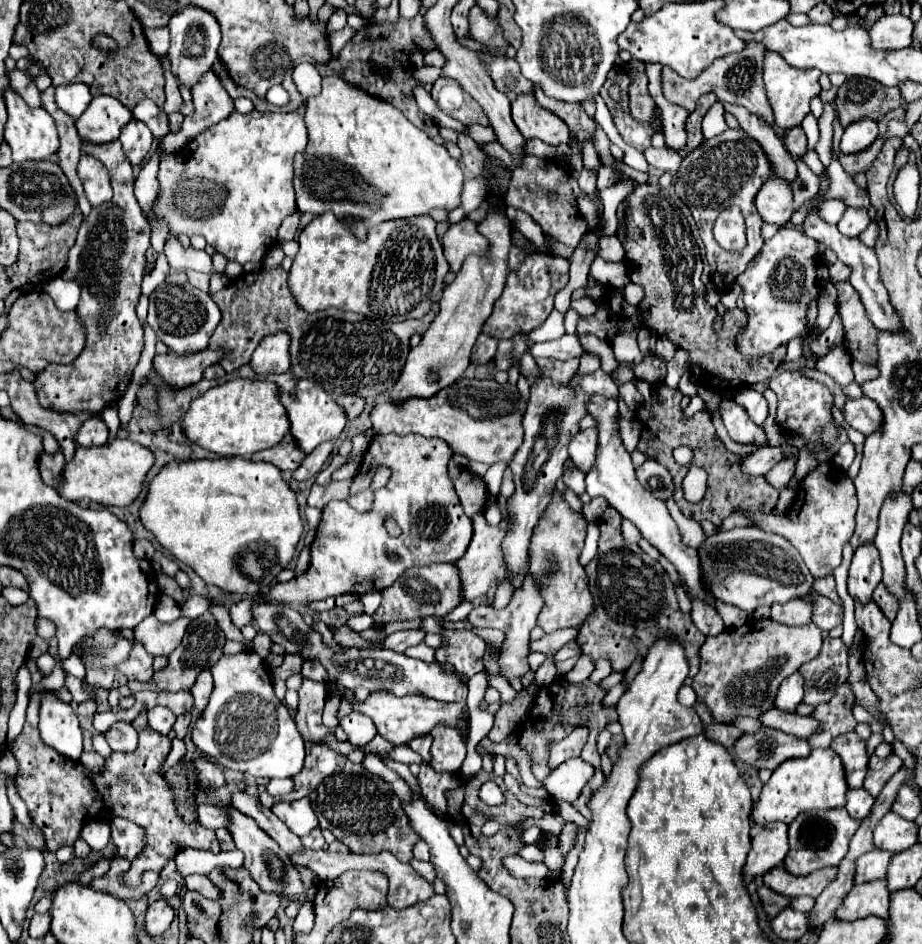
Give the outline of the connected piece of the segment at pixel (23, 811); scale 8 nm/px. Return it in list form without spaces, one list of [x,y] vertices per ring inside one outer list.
[[[7,779],[6,784],[7,784],[7,796],[10,804],[13,807],[17,820],[19,820],[19,822],[21,822],[23,825],[33,824],[28,814],[27,807],[17,792],[15,783],[12,780]]]

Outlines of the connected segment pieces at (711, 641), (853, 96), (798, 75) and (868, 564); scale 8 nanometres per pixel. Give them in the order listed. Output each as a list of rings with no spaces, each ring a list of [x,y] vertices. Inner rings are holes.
[[[749,620],[741,628],[733,628],[733,630],[727,628],[719,636],[709,636],[703,642],[703,646],[699,648],[701,668],[699,668],[699,674],[693,678],[691,686],[697,694],[697,700],[705,702],[705,706],[709,708],[715,722],[731,724],[739,716],[749,716],[749,718],[757,720],[767,710],[775,708],[777,688],[783,682],[783,678],[787,678],[787,676],[791,676],[791,672],[799,670],[801,664],[813,660],[821,650],[821,642],[823,642],[821,630],[815,624],[783,626],[773,620],[759,620],[759,622]]]
[[[847,78],[835,98],[835,108],[843,128],[861,118],[881,120],[883,114],[897,106],[905,106],[899,88],[887,88],[867,78]]]
[[[767,52],[763,60],[763,84],[767,92],[767,100],[773,108],[775,124],[783,130],[795,128],[801,124],[801,120],[809,114],[809,100],[821,92],[819,86],[819,70],[795,70],[791,68],[781,56],[775,56],[775,52]]]
[[[871,542],[871,544],[865,544],[863,548],[857,548],[849,568],[847,590],[853,600],[867,604],[871,602],[871,594],[879,582],[881,582],[879,552],[875,552],[875,546]]]

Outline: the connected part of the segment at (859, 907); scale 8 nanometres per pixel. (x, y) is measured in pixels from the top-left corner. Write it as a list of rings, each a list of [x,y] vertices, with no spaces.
[[[875,880],[871,884],[857,884],[849,890],[843,904],[837,908],[837,920],[861,920],[867,916],[887,918],[889,916],[889,892],[885,880]]]

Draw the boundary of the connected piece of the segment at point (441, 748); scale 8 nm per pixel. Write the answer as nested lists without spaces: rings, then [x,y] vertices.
[[[439,724],[431,730],[431,762],[429,766],[435,772],[457,772],[465,760],[465,742],[459,728]]]

